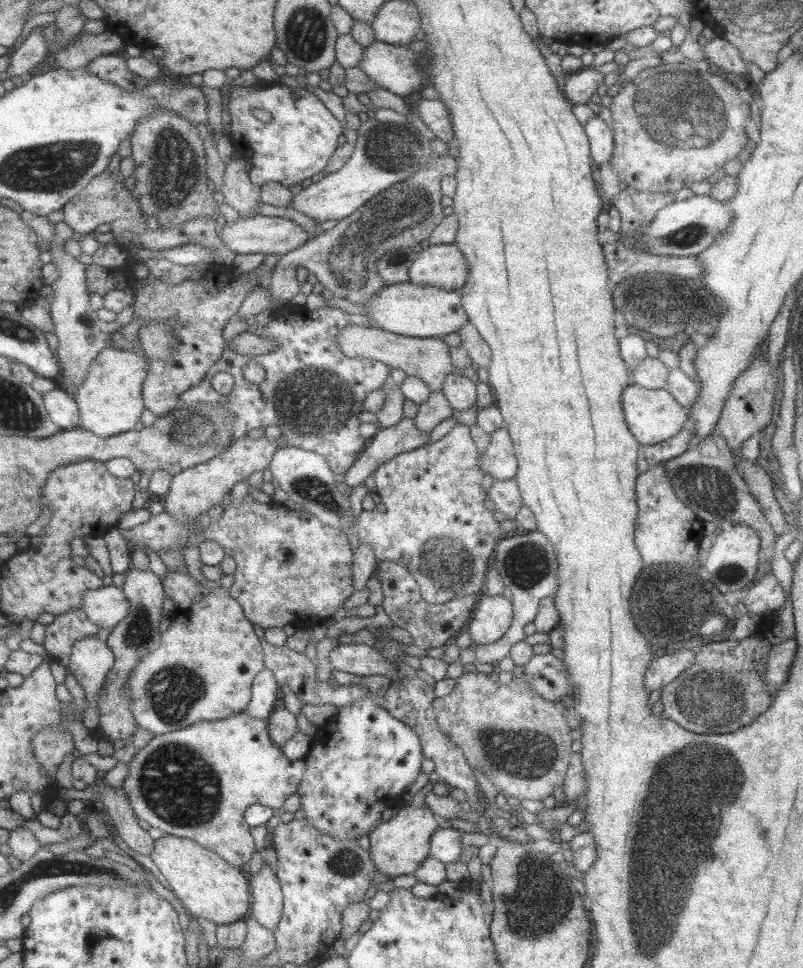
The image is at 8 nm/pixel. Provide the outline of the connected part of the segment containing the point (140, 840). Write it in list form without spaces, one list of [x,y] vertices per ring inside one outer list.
[[[99,780],[82,790],[61,787],[56,790],[56,796],[65,802],[69,800],[100,800],[103,802],[106,812],[111,816],[112,825],[117,830],[118,836],[126,845],[143,856],[152,856],[156,840],[151,838],[150,831],[143,830],[139,826],[139,818],[131,806],[128,792],[124,787],[111,789],[109,785]]]

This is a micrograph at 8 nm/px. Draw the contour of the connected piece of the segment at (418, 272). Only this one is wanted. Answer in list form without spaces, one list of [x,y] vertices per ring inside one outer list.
[[[455,243],[429,244],[417,253],[408,275],[408,281],[415,284],[461,289],[468,277],[468,264]]]

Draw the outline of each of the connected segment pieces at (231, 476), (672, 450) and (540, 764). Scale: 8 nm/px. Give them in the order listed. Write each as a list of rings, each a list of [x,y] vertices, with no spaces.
[[[243,436],[243,439],[234,440],[221,455],[175,475],[170,493],[164,501],[165,510],[176,516],[181,524],[195,524],[195,518],[205,513],[213,503],[221,501],[222,496],[229,492],[236,482],[247,480],[255,471],[268,469],[277,450],[277,442],[279,440],[269,441],[265,436],[255,440]]]
[[[688,418],[675,436],[659,442],[659,444],[646,446],[642,452],[643,458],[651,464],[662,464],[667,460],[680,456],[687,449],[687,444],[692,442],[692,430],[694,430],[693,420]]]
[[[472,670],[469,673],[464,672],[461,676],[456,678],[455,690],[452,690],[447,696],[435,697],[432,700],[432,707],[434,713],[436,714],[436,721],[441,729],[449,738],[453,741],[464,754],[467,764],[470,767],[476,768],[478,771],[482,772],[484,776],[493,784],[494,788],[497,789],[499,793],[503,793],[506,797],[512,796],[520,800],[540,800],[542,801],[547,796],[552,796],[555,786],[562,786],[564,783],[564,776],[566,775],[566,770],[568,769],[568,760],[570,759],[571,752],[571,736],[569,731],[572,729],[565,720],[565,713],[567,709],[566,702],[562,701],[559,703],[551,702],[550,700],[545,700],[541,698],[534,690],[531,688],[530,684],[523,680],[522,678],[514,678],[509,683],[501,683],[494,677],[487,674],[481,674]]]

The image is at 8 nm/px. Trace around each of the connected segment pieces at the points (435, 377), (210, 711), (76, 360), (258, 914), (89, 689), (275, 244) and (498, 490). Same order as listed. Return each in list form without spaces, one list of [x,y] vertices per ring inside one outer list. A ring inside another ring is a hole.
[[[348,323],[337,337],[338,349],[348,357],[378,360],[391,368],[400,368],[406,376],[415,376],[427,384],[430,392],[442,389],[444,378],[453,372],[449,347],[441,338],[415,338],[401,336],[375,327],[363,327]]]
[[[169,571],[163,582],[167,597],[177,601],[177,615],[171,617],[171,624],[163,633],[162,646],[143,658],[128,682],[128,689],[134,698],[132,709],[139,726],[156,736],[203,720],[226,719],[242,712],[250,702],[250,686],[254,677],[264,670],[260,640],[253,632],[253,623],[247,620],[238,601],[229,596],[227,588],[207,589],[195,578],[178,571]]]
[[[64,220],[56,224],[56,229],[56,242],[54,242],[50,252],[59,277],[52,285],[55,297],[51,304],[50,313],[55,323],[55,334],[59,338],[59,345],[55,353],[60,358],[62,366],[59,378],[60,387],[66,389],[69,394],[76,395],[87,380],[94,360],[108,346],[111,334],[122,328],[123,325],[117,323],[115,318],[113,322],[105,322],[105,320],[101,320],[97,316],[96,310],[93,310],[91,306],[92,294],[89,292],[87,284],[87,264],[79,262],[77,257],[73,257],[63,251],[63,244],[75,234],[75,230]]]
[[[262,866],[259,872],[252,876],[251,881],[251,897],[254,898],[254,903],[251,904],[251,918],[269,932],[273,932],[282,912],[282,893],[277,878],[269,866]]]
[[[90,636],[83,640],[78,640],[75,643],[71,661],[68,665],[69,674],[73,674],[78,678],[79,682],[86,688],[86,695],[88,696],[85,708],[84,723],[94,732],[99,735],[100,728],[100,712],[98,709],[98,696],[102,688],[105,686],[107,678],[111,670],[115,667],[116,656],[111,650],[111,647],[106,643],[97,639],[96,636]]]
[[[253,215],[247,218],[238,217],[234,223],[220,222],[217,227],[219,238],[230,248],[235,254],[251,254],[263,253],[280,256],[299,248],[305,244],[308,236],[305,228],[299,224],[283,217]]]
[[[514,478],[492,481],[486,492],[491,510],[503,513],[507,519],[513,519],[523,501]]]

